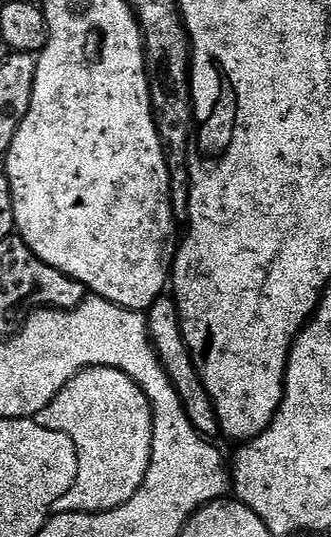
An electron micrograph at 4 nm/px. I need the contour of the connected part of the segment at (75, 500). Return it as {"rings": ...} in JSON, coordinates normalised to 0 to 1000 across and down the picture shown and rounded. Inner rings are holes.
{"rings":[[[272,683],[242,693],[109,775],[115,791],[160,804],[202,806],[230,829],[236,870],[230,896],[205,918],[157,940],[154,961],[332,953],[408,924],[453,877],[459,799],[456,754],[405,706],[335,683]]]}

